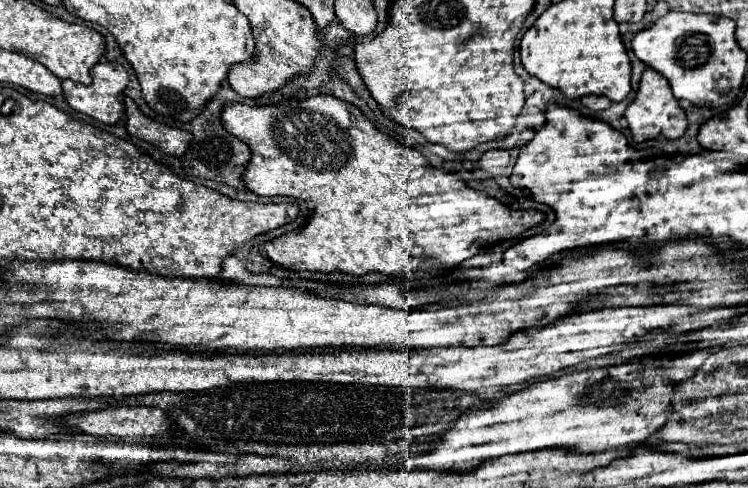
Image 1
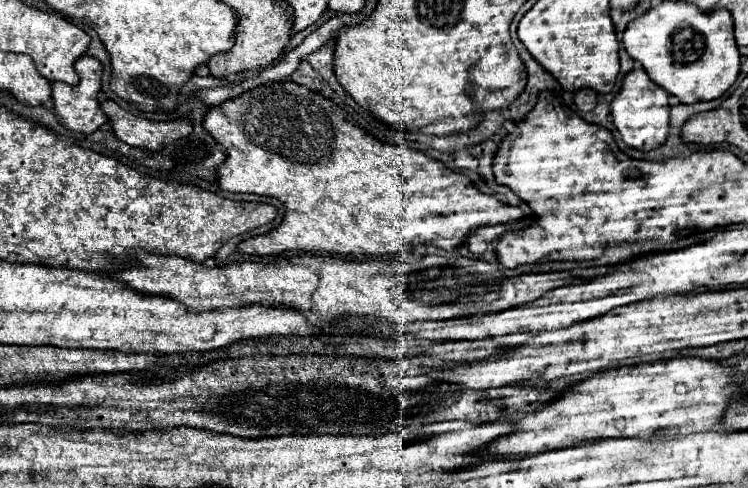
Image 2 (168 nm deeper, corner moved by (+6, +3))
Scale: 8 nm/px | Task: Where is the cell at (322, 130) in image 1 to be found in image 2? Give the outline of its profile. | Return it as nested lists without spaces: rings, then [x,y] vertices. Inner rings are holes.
[[[293,81],[261,85],[211,107],[203,127],[227,155],[217,169],[217,185],[221,191],[275,197],[285,207],[281,225],[263,237],[241,241],[237,245],[239,253],[279,255],[283,251],[325,251],[339,255],[399,255],[409,253],[417,245],[435,245],[445,251],[455,251],[474,228],[521,217],[519,207],[508,206],[494,195],[481,193],[469,177],[447,169],[441,161],[409,147],[379,143],[361,127],[353,125],[351,117],[333,101]]]

